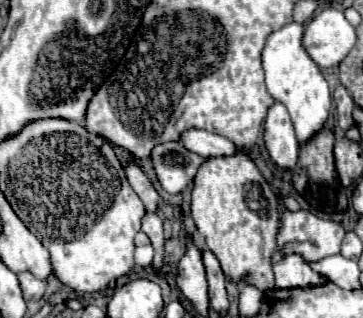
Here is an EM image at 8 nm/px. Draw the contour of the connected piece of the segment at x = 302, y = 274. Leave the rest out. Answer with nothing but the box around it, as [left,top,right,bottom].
[274,253,324,289]

